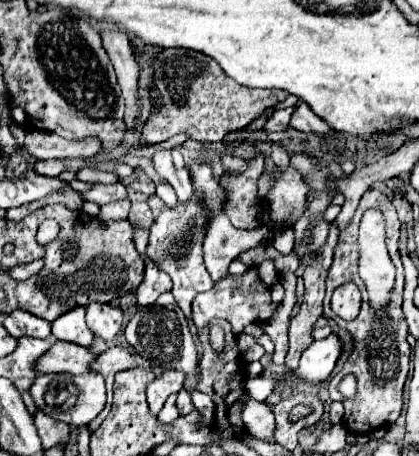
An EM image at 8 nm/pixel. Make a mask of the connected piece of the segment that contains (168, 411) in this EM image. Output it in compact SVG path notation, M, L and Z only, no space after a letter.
M172 394L166 400L162 410L159 412L157 418L163 424L168 424L179 417L179 412L176 406L177 394Z

